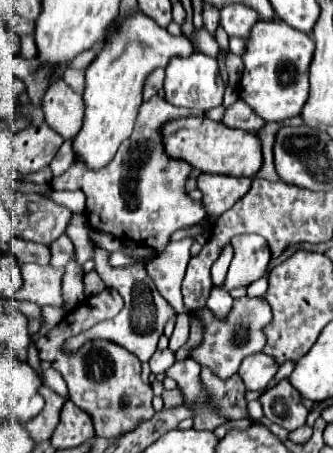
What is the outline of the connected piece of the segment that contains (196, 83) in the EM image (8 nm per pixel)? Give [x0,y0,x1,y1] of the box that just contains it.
[164,51,224,115]

